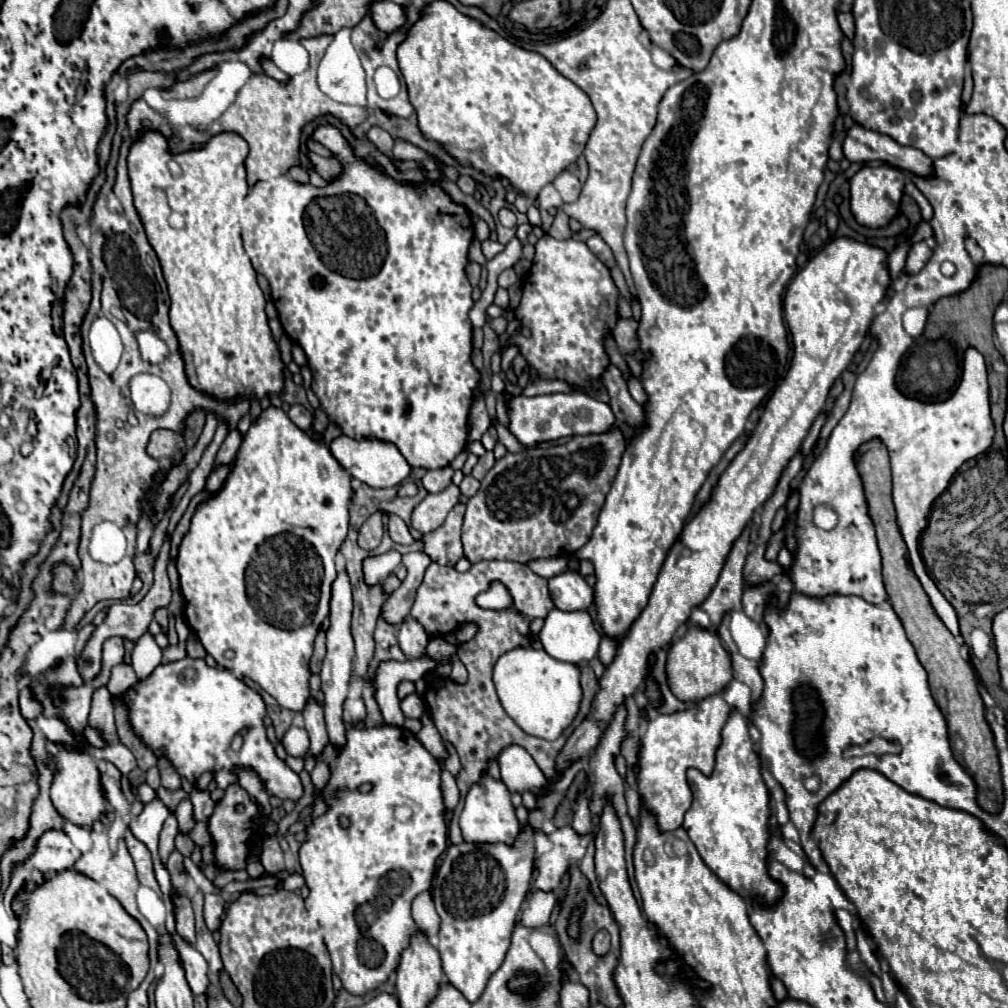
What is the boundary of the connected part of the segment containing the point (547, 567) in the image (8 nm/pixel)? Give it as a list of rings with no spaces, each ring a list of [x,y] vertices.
[[[555,556],[555,558],[531,560],[531,562],[529,562],[529,568],[531,568],[535,574],[539,574],[539,576],[543,576],[543,578],[549,580],[549,578],[565,572],[565,570],[567,570],[567,564],[569,564],[567,556]]]

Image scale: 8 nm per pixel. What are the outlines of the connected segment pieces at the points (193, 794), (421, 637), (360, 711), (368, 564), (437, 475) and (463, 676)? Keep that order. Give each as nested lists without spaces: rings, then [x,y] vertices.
[[[191,784],[189,798],[191,798],[191,802],[193,802],[195,820],[197,820],[197,822],[207,822],[209,816],[213,814],[213,810],[215,810],[215,802],[211,800],[209,790],[197,790],[195,784]]]
[[[413,618],[405,620],[401,626],[399,626],[399,646],[403,650],[403,654],[411,660],[415,658],[421,658],[425,654],[425,648],[427,648],[427,642],[429,642],[429,636],[425,634],[423,626],[419,622],[415,622]]]
[[[347,698],[345,700],[345,706],[343,706],[343,718],[349,726],[355,726],[355,724],[361,724],[365,720],[365,704],[361,698],[353,700],[353,698]]]
[[[389,550],[383,556],[367,558],[363,562],[363,570],[365,570],[367,584],[379,584],[383,578],[387,578],[389,574],[393,574],[393,570],[399,564],[401,564],[401,554],[397,550]]]
[[[449,466],[437,468],[437,470],[429,470],[423,476],[423,486],[425,486],[427,492],[437,494],[437,492],[443,492],[451,484],[451,478],[453,478],[453,468],[449,468]]]
[[[455,658],[455,660],[453,660],[453,672],[451,672],[451,680],[459,682],[459,684],[467,682],[467,670],[465,670],[465,666],[463,666],[463,662],[461,662],[459,658]]]

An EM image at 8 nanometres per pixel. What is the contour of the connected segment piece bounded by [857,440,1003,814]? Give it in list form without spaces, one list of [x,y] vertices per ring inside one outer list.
[[[869,440],[861,446],[861,454],[857,456],[857,470],[863,478],[865,496],[869,504],[869,516],[877,528],[877,540],[879,550],[883,558],[883,582],[889,594],[889,602],[897,616],[901,618],[907,638],[913,644],[919,662],[929,674],[929,686],[933,692],[935,702],[939,704],[951,736],[959,736],[963,740],[963,754],[961,760],[957,760],[967,774],[973,776],[973,780],[979,786],[977,800],[979,806],[987,812],[999,812],[1003,806],[1003,784],[999,774],[999,758],[997,748],[993,742],[993,734],[989,724],[985,722],[985,706],[975,686],[975,672],[973,668],[961,658],[959,644],[955,642],[953,634],[947,630],[947,626],[939,620],[935,608],[931,608],[931,602],[927,600],[927,594],[923,592],[923,586],[919,584],[915,572],[909,566],[907,546],[903,542],[903,536],[897,526],[895,518],[895,506],[891,500],[891,468],[889,468],[889,454],[881,440]]]

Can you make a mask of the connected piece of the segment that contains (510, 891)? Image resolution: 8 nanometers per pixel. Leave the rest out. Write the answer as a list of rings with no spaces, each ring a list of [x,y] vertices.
[[[527,826],[513,846],[507,844],[457,844],[449,846],[435,876],[433,902],[441,918],[439,954],[451,986],[475,1002],[491,974],[503,962],[517,914],[531,888],[535,860],[535,832]]]

